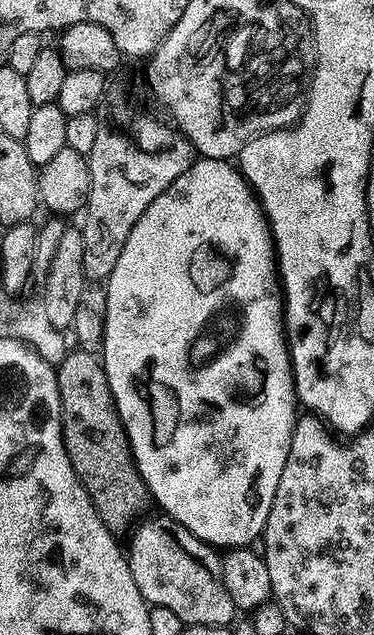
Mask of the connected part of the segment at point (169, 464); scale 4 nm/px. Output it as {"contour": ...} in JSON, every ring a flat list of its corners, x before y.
{"contour":[[198,158,184,174,180,174,180,178,176,178,176,182,172,182,172,186,168,186,168,190,164,190,164,194,160,194,160,198,156,198,156,202,152,202,152,206,148,206,148,210,144,210,136,226,132,226,128,242,124,242,124,250,116,262,116,270,112,270,110,279,104,284,107,318,100,359,134,455,134,465,144,478,153,503,159,504,169,519,184,526,196,539,218,550,250,546,261,537,268,522,268,510,272,510,272,498,276,498,276,486,280,486,280,474,284,474,284,462,288,462,294,422,300,415,284,331,284,301,279,280,274,236,262,203,250,183,230,160]]}

